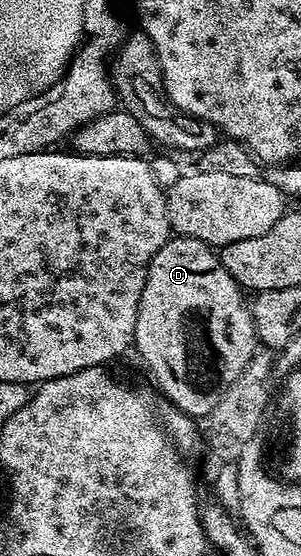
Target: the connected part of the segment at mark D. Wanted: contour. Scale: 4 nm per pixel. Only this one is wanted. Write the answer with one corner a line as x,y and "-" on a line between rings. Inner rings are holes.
171,236
152,256
146,267
146,283
136,312
133,349
154,373
157,389
178,410
195,420
205,419
220,404
222,394
244,372
248,360
256,353
254,321
247,295
231,274
222,267
221,257
195,238

